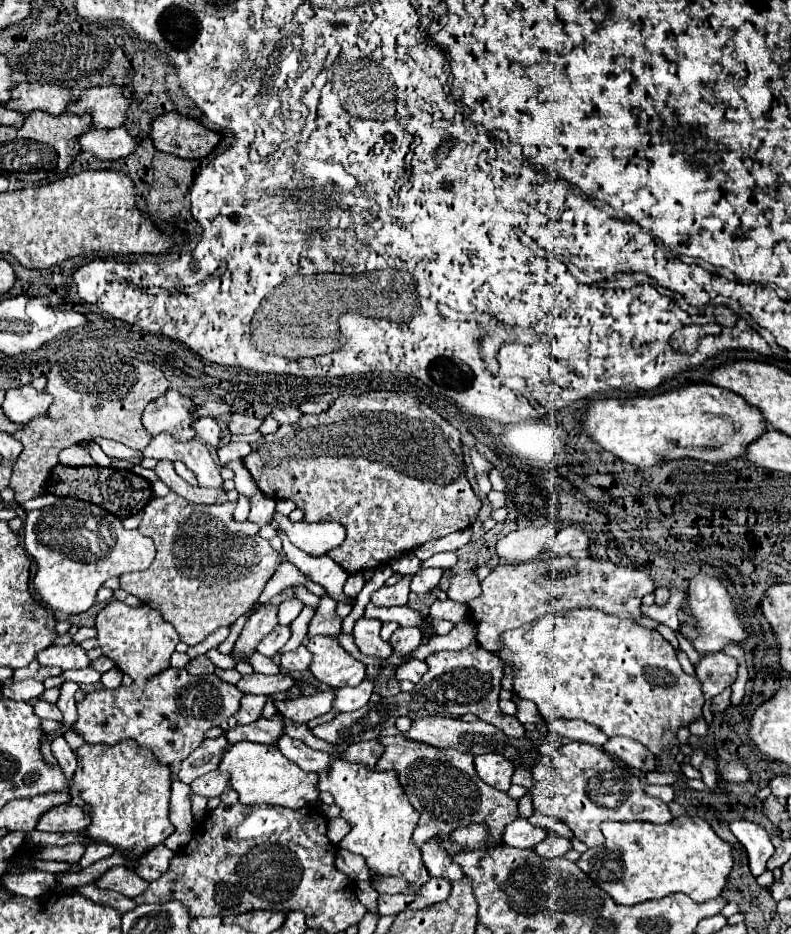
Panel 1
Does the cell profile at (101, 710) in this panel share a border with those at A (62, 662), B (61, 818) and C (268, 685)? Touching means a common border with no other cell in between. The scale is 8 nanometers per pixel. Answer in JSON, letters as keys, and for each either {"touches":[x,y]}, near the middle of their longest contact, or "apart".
{"A":"apart","B":"apart","C":{"touches":[239,690]}}

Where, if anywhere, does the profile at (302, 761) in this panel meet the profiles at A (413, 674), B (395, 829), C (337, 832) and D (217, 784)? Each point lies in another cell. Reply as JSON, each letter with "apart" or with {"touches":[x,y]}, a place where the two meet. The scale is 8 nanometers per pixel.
{"A":"apart","B":{"touches":[329,767]},"C":"apart","D":"apart"}

